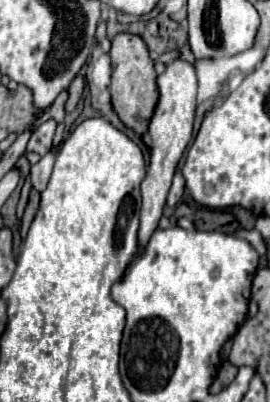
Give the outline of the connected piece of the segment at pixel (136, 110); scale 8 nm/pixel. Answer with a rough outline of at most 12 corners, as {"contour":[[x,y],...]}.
{"contour":[[116,34],[110,96],[136,134],[154,112],[156,72],[144,40]]}

